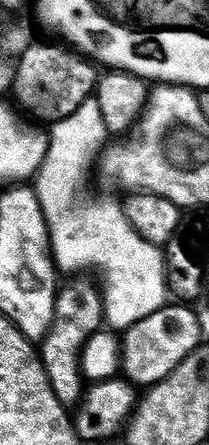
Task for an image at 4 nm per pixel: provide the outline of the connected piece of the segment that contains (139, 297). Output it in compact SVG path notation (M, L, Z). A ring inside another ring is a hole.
M93 97L87 99L73 115L61 119L51 128L48 137L48 152L38 174L34 179L34 190L40 198L44 216L48 222L48 233L52 241L52 255L57 264L63 263L94 263L108 270L108 277L102 287L106 323L109 328L123 333L138 321L150 317L169 302L168 275L170 264L165 252L159 246L146 241L130 225L123 206L112 199L88 199L83 203L80 198L88 187L88 173L93 171L97 155L109 140L110 132L102 117L102 109Z

